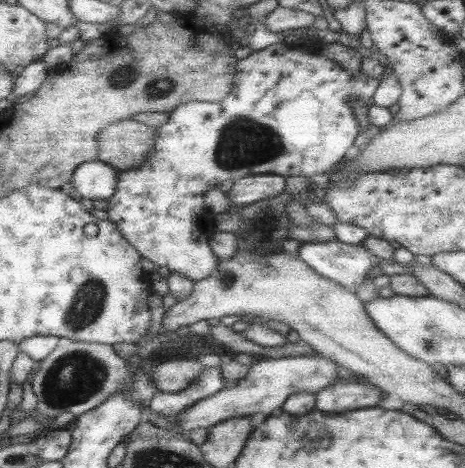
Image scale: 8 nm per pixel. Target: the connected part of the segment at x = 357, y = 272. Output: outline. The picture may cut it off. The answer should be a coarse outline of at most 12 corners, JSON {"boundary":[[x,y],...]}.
{"boundary":[[342,241],[303,243],[314,272],[356,290],[383,260]]}

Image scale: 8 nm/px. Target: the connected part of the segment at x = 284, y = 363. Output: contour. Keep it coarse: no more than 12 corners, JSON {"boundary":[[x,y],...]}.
{"boundary":[[318,356],[250,365],[233,387],[174,418],[182,434],[231,418],[270,416],[296,392],[340,379]]}

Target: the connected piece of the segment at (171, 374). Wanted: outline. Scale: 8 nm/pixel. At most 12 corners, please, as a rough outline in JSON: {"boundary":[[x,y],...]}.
{"boundary":[[170,360],[150,376],[160,393],[178,393],[202,375],[195,360]]}

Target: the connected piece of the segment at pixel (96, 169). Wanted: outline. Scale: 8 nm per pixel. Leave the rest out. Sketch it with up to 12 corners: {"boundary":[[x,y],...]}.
{"boundary":[[91,161],[74,170],[81,198],[109,200],[121,172]]}

